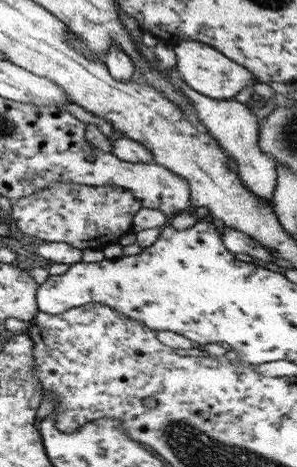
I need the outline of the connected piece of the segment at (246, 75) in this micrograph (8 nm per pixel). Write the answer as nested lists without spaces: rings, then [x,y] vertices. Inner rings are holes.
[[[179,41],[173,46],[172,51],[176,56],[175,68],[182,81],[194,89],[196,93],[214,100],[230,100],[244,87],[255,82],[254,75],[244,69],[242,65],[230,62],[212,47],[206,46],[200,41]]]

